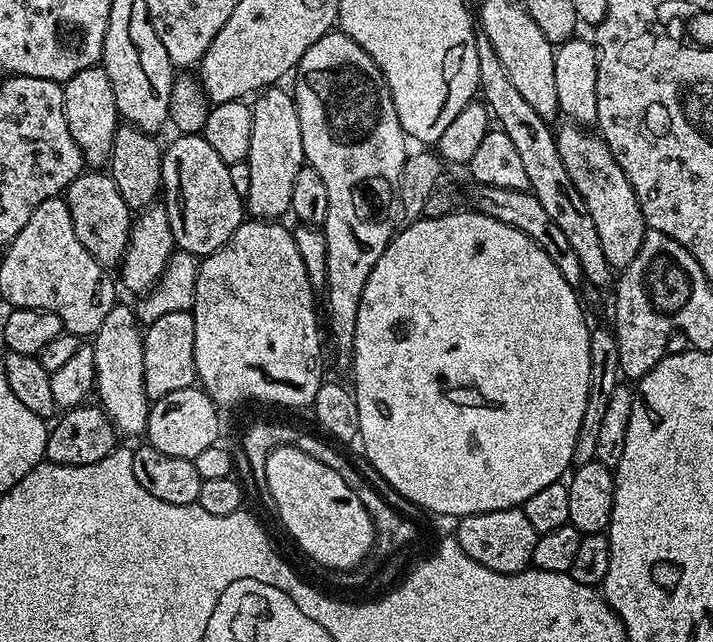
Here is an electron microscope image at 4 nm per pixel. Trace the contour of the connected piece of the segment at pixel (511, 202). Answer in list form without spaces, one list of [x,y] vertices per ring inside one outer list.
[[[476,184],[473,189],[471,207],[475,211],[486,214],[490,218],[498,218],[498,222],[506,222],[506,226],[514,226],[514,230],[522,230],[522,234],[526,234],[526,238],[530,238],[546,251],[547,256],[554,262],[554,266],[558,267],[562,278],[565,278],[572,288],[577,289],[583,285],[585,279],[581,263],[578,262],[578,254],[571,249],[567,237],[551,221],[550,216],[542,207],[542,202],[538,201],[531,190],[502,190],[498,186],[486,186],[485,184]]]

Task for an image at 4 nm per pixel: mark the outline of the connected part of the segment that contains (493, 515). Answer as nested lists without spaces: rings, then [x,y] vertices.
[[[523,507],[462,516],[457,524],[460,525],[454,532],[454,539],[460,543],[462,550],[466,550],[466,554],[470,554],[470,558],[474,558],[474,562],[482,562],[482,566],[502,574],[522,572],[531,565],[538,533],[534,526],[530,526]]]

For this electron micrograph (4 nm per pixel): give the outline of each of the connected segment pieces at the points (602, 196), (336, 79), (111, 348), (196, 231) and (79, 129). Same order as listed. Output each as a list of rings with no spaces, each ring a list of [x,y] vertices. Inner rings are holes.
[[[564,122],[560,129],[555,129],[554,137],[562,166],[566,166],[570,182],[574,182],[578,194],[582,194],[582,202],[586,202],[586,210],[590,210],[590,218],[594,218],[606,262],[610,262],[613,270],[628,268],[634,262],[634,254],[638,254],[638,246],[642,246],[646,225],[636,192],[622,166],[618,166],[604,139],[587,127]]]
[[[333,30],[322,38],[318,38],[318,42],[314,42],[314,46],[310,46],[310,50],[306,50],[306,54],[302,54],[302,58],[296,63],[295,76],[294,99],[298,110],[298,122],[302,126],[304,159],[307,167],[318,170],[318,175],[326,185],[326,218],[322,225],[322,231],[326,238],[326,282],[322,292],[325,302],[328,303],[328,328],[326,324],[326,332],[327,335],[328,332],[332,335],[332,348],[336,351],[337,362],[347,365],[352,358],[354,326],[358,318],[358,302],[362,302],[362,290],[366,290],[366,278],[370,278],[370,270],[374,270],[374,262],[378,262],[378,258],[382,258],[386,246],[398,228],[398,223],[396,224],[396,220],[398,221],[398,178],[402,178],[404,159],[409,156],[410,152],[409,149],[404,149],[406,137],[398,122],[398,110],[394,110],[394,98],[390,94],[390,86],[386,82],[382,70],[378,70],[374,58],[370,58],[370,54],[366,54],[366,50],[362,50],[362,46],[358,46],[358,42],[354,42],[354,38],[350,38],[345,32]]]
[[[124,302],[111,308],[92,342],[95,350],[96,396],[119,433],[140,435],[147,429],[150,401],[145,394],[142,354],[144,353],[143,331],[135,309]]]
[[[180,134],[172,145],[163,149],[162,170],[160,171],[160,182],[162,185],[162,203],[170,230],[174,234],[176,248],[181,252],[189,252],[198,257],[214,254],[223,244],[238,230],[238,226],[246,219],[246,204],[234,190],[230,182],[230,170],[228,164],[218,158],[218,153],[206,142],[200,134]]]
[[[102,66],[78,70],[69,80],[63,81],[66,126],[84,155],[85,165],[100,170],[111,161],[112,143],[118,127],[118,113],[114,102],[114,90],[106,70]]]

